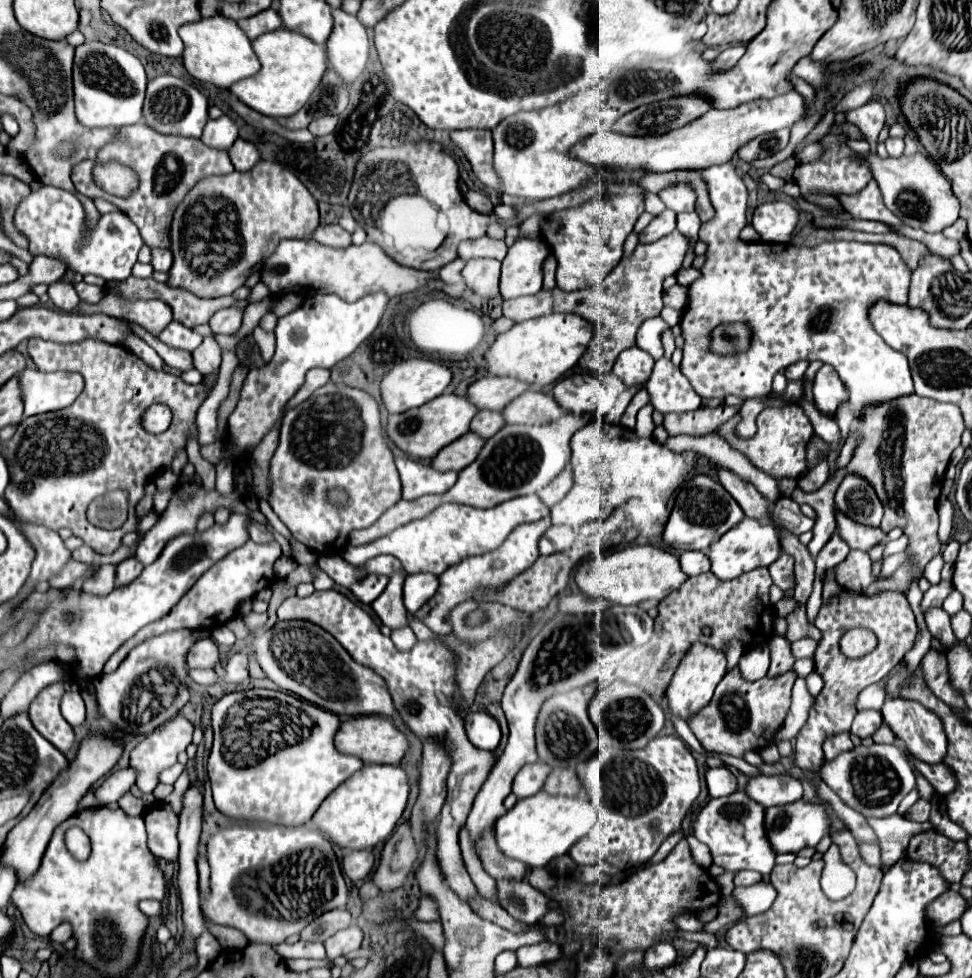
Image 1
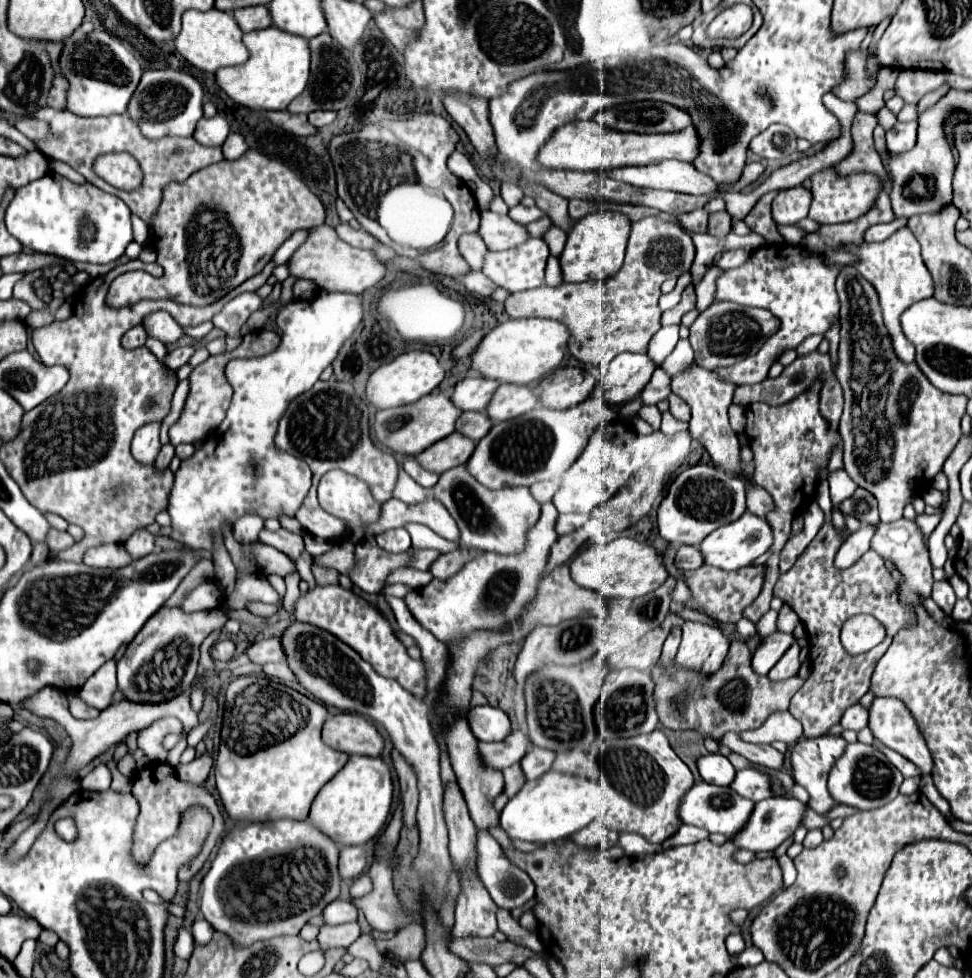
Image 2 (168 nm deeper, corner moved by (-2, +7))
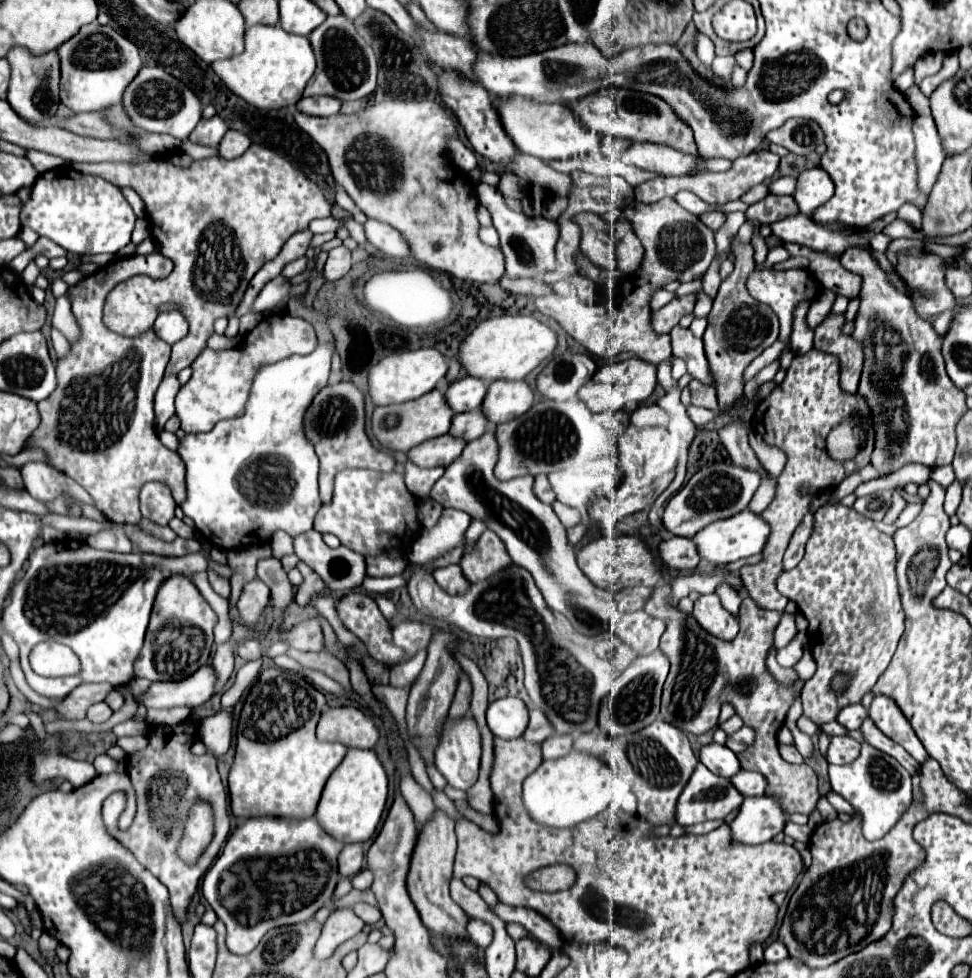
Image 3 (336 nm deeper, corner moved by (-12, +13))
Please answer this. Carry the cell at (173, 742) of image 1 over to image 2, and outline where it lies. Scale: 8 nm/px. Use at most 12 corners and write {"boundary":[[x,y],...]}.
{"boundary":[[161,718],[139,732],[139,750],[165,762],[167,734],[183,732],[179,720]]}

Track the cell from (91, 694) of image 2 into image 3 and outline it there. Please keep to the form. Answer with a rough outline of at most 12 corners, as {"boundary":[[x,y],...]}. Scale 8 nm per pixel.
{"boundary":[[79,684],[59,706],[59,720],[81,720],[111,684]]}

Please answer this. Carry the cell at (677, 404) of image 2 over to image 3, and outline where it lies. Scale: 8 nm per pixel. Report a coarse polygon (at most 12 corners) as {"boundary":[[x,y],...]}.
{"boundary":[[693,380],[691,404],[717,412],[713,386]]}

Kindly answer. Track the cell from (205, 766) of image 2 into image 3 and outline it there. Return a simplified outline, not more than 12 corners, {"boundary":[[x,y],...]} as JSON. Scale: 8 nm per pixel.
{"boundary":[[221,710],[205,718],[199,736],[221,756],[231,746],[233,714]]}

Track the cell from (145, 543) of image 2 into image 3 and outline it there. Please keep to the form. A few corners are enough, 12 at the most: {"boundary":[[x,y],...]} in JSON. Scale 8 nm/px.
{"boundary":[[169,486],[141,488],[141,514],[161,526],[177,508]]}

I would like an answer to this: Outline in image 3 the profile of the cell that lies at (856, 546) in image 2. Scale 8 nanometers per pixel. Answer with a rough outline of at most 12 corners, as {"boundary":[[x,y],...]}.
{"boundary":[[909,502],[897,526],[907,526],[921,512],[921,504]]}

